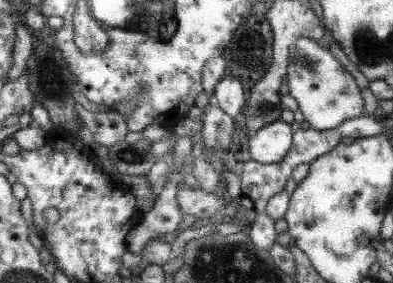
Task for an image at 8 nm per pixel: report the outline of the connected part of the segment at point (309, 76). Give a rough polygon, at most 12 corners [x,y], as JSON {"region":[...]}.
{"region":[[300,38],[287,93],[332,130],[363,113],[359,85],[329,49]]}

